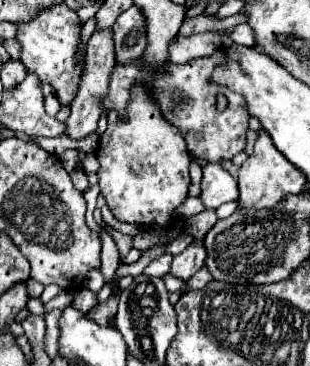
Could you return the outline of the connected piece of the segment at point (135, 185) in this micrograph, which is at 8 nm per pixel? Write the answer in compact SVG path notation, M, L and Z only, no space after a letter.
M137 86L133 90L133 98L129 98L127 118L121 118L117 112L109 112L109 126L101 134L99 150L95 152L101 164L97 176L101 192L111 208L113 216L121 222L139 222L139 224L171 224L173 208L177 208L187 198L189 180L189 150L181 134L177 134L175 126L169 126L161 112L157 110L157 102L149 102L149 94L145 94L145 86Z

